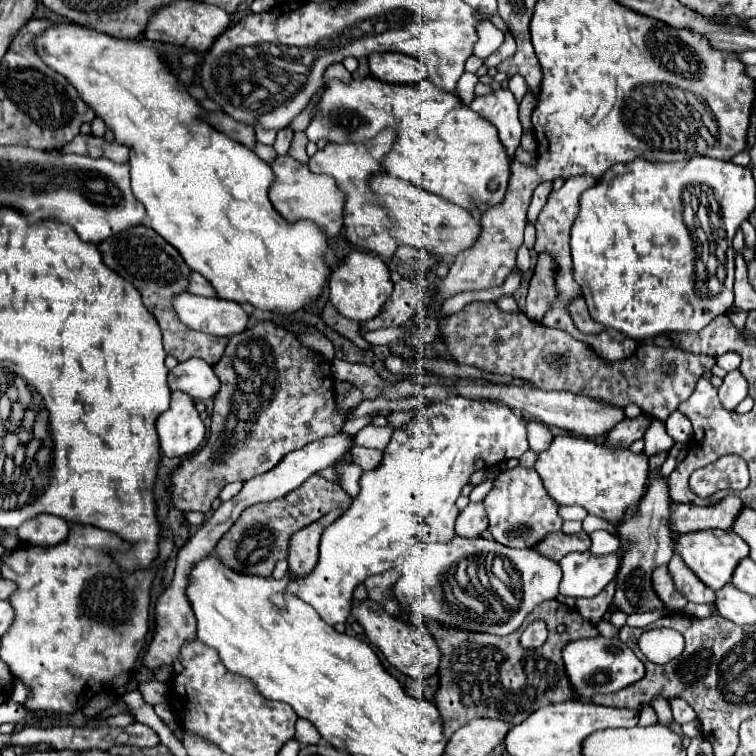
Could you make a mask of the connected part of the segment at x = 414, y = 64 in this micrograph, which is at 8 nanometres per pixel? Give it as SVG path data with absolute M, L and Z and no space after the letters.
M373 53L367 63L371 77L391 85L411 85L427 77L425 65L403 53Z

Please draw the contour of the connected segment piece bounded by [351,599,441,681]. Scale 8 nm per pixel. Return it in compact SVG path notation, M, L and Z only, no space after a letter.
M365 599L363 603L355 603L351 613L357 619L357 623L363 627L369 643L373 643L385 655L385 659L393 667L397 667L401 673L405 673L407 677L417 679L417 681L423 681L423 679L437 675L441 651L439 651L433 635L427 631L427 627L411 627L407 623L401 623L399 619L381 611L381 607L369 599Z

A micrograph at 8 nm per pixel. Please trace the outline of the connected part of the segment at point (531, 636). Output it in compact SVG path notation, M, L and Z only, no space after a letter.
M533 621L521 635L521 645L523 647L539 647L545 643L548 636L546 624L543 621Z

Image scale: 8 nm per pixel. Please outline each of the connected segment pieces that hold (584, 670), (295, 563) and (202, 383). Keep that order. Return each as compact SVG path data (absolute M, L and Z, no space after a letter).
M599 635L593 639L573 641L573 643L565 645L563 661L565 661L565 669L567 669L573 689L585 701L589 701L593 693L621 691L621 689L629 687L631 683L637 683L645 675L643 661L619 637L607 639L607 637Z
M331 511L329 515L323 515L317 523L311 523L309 527L297 531L291 537L291 551L289 551L289 569L293 577L307 575L315 569L319 559L319 539L325 527L329 527L337 517L341 517L345 511Z
M187 359L169 371L169 387L185 391L195 401L209 401L219 391L219 379L203 359Z

